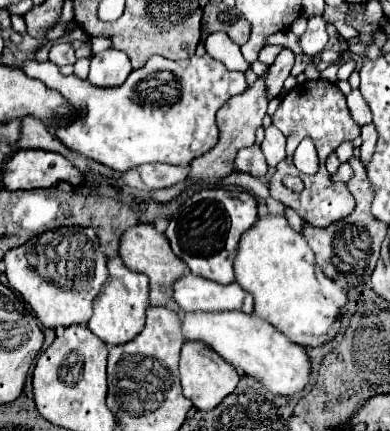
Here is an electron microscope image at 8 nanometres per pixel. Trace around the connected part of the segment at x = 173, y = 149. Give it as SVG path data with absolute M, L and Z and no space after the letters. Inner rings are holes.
M153 54L147 64L133 70L119 88L95 88L89 80L79 80L75 74L63 76L53 62L23 60L19 66L27 76L59 90L77 112L77 118L67 128L49 128L49 132L67 148L117 172L145 162L187 166L215 146L219 138L219 128L215 124L217 110L247 88L243 72L229 72L209 54L179 62ZM81 104L87 106L87 114L81 112Z

